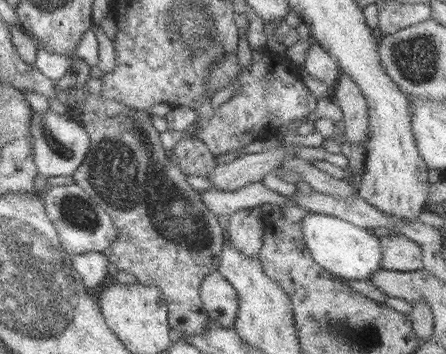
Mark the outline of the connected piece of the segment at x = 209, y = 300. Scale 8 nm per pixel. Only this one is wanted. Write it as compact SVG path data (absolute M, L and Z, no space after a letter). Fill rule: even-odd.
M214 271L203 279L199 295L209 320L216 321L223 327L234 327L239 298L235 288L221 275L221 272Z

